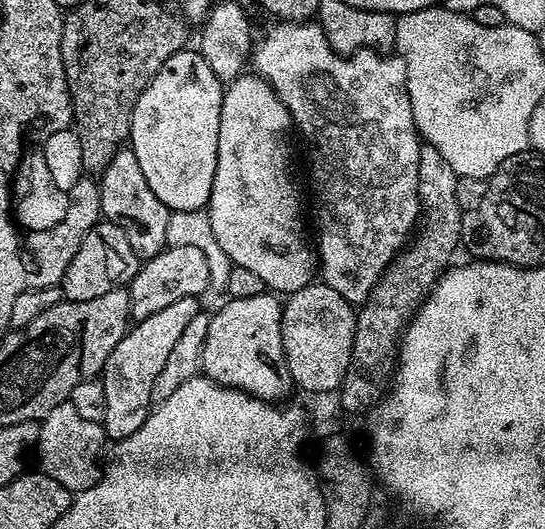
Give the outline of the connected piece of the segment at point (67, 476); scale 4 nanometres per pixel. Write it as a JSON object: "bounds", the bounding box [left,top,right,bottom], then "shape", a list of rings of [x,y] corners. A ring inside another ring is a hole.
{"bounds":[37,411,105,495],"shape":[[[74,411],[63,412],[49,413],[39,422],[37,469],[38,472],[49,475],[49,479],[57,479],[61,487],[65,487],[74,495],[99,484],[104,471],[104,466],[99,465],[99,456],[103,453],[105,434],[100,422],[81,419],[81,415]]]}

